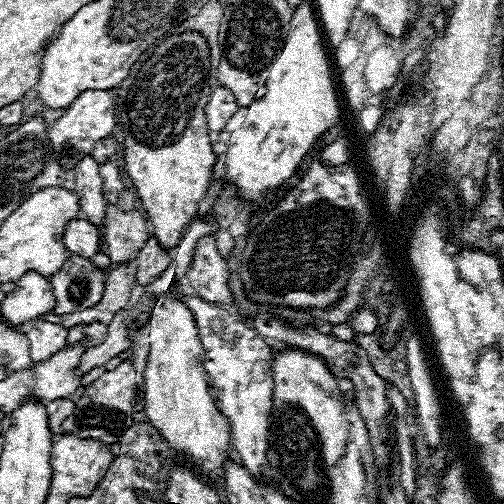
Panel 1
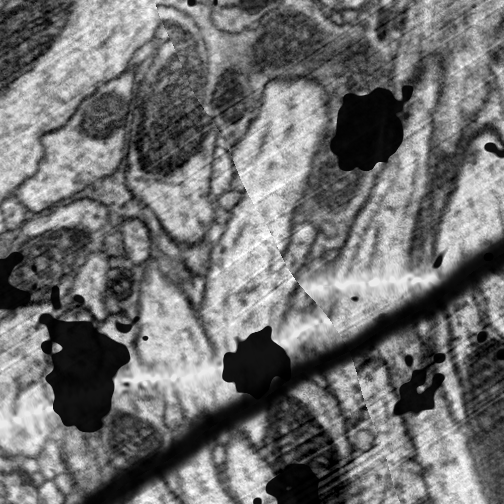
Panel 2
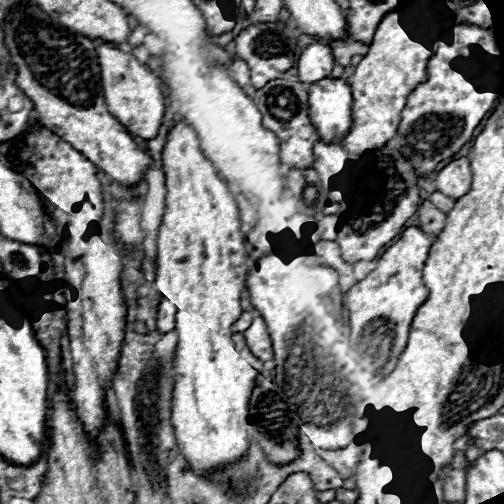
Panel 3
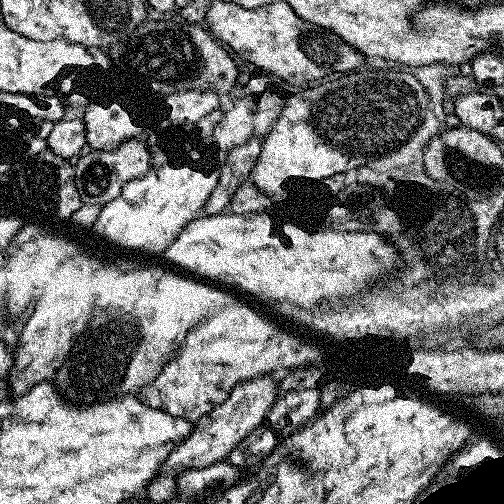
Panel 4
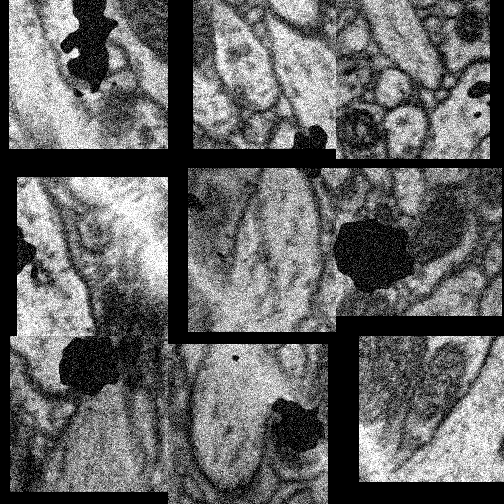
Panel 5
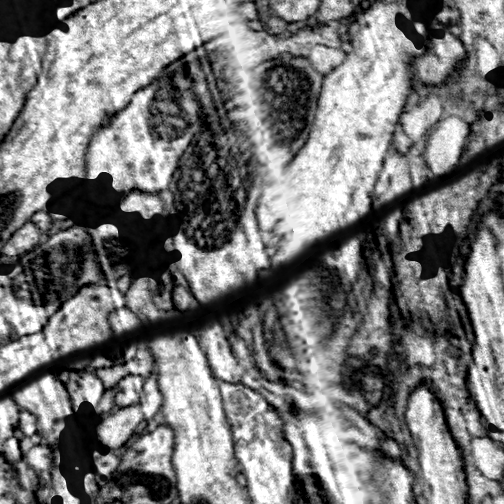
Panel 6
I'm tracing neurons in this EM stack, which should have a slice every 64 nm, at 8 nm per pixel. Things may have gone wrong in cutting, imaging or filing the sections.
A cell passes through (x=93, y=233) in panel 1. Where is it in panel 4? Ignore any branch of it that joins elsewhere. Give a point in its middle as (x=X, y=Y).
(x=177, y=109)

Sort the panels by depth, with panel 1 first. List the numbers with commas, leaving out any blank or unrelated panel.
1, 6, 5, 3, 2, 4

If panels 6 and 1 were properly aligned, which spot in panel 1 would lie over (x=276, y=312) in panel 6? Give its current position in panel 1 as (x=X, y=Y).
(x=263, y=240)

